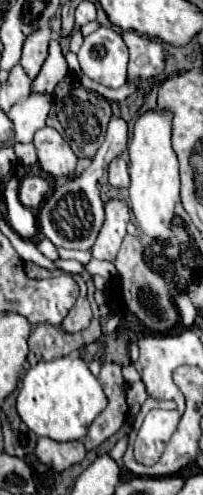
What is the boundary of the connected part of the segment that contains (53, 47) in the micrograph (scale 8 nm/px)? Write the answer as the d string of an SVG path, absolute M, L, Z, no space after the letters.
M52 38L50 48L48 48L48 58L46 58L40 74L32 82L34 92L54 92L54 86L64 76L68 76L68 62L66 62L66 58L62 54L60 40Z

